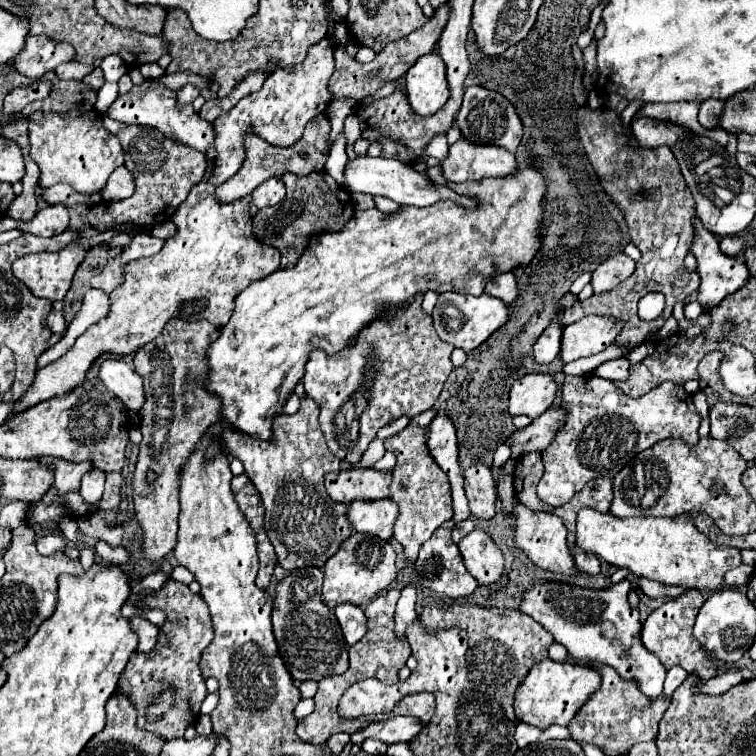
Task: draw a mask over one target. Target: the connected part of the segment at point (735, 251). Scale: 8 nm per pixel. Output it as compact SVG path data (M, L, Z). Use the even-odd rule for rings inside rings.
M721 237L721 251L725 255L739 255L745 249L745 241L741 237Z

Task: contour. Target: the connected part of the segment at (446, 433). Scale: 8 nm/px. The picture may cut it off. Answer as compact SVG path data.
M439 411L429 425L429 453L437 465L447 473L451 487L463 485L463 475L457 459L457 433L453 421L445 411Z

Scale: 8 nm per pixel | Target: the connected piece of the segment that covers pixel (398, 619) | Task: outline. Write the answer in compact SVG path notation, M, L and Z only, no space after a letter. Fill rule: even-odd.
M409 583L401 591L401 599L397 603L397 611L395 611L395 635L399 635L399 637L405 635L407 625L413 623L415 617L417 617L417 613L415 613L415 585Z

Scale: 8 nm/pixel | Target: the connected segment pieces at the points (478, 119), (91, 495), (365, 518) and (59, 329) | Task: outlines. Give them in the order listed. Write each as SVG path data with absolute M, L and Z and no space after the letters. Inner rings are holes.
M469 87L463 97L463 105L457 113L457 127L461 129L463 137L477 145L497 145L511 153L515 153L521 137L523 137L523 125L513 111L513 105L497 91L489 91L483 87Z
M101 469L87 471L81 479L81 489L79 489L81 497L89 505L95 505L103 495L103 483L105 483L105 473L101 473Z
M391 499L379 501L353 501L349 509L349 521L355 531L371 533L389 541L393 537L393 523L397 521L399 507Z
M51 311L49 317L47 317L47 325L53 333L63 333L67 329L67 323L65 323L65 315L63 311Z

